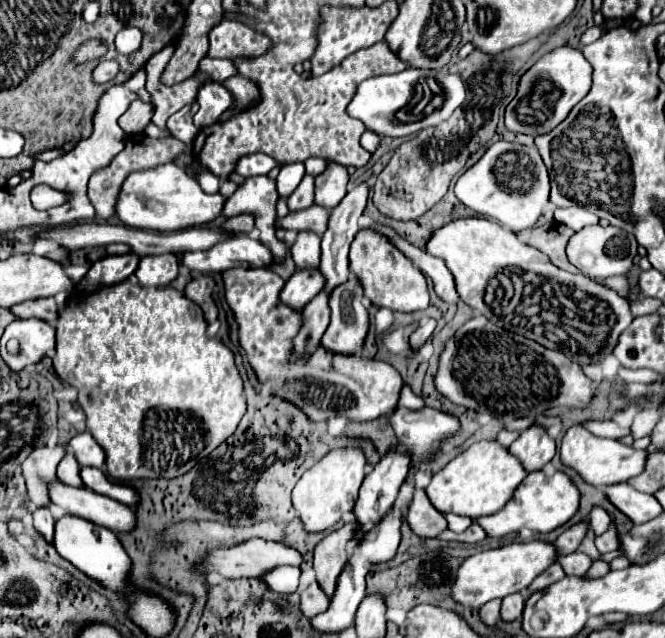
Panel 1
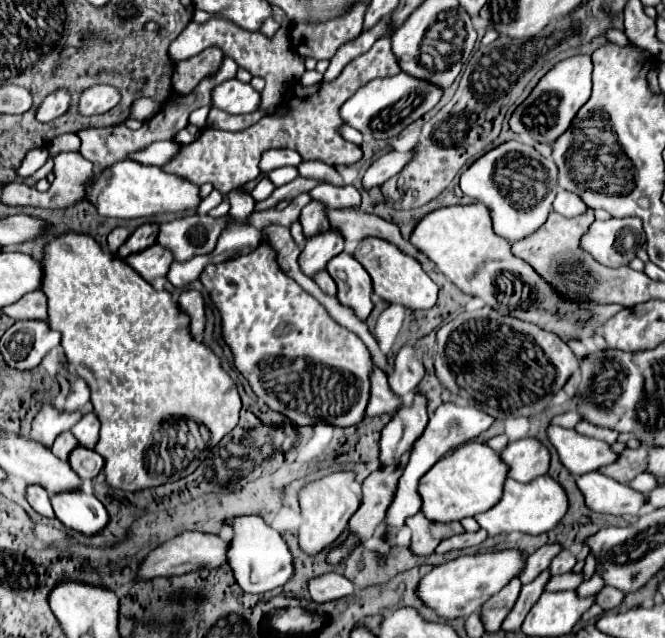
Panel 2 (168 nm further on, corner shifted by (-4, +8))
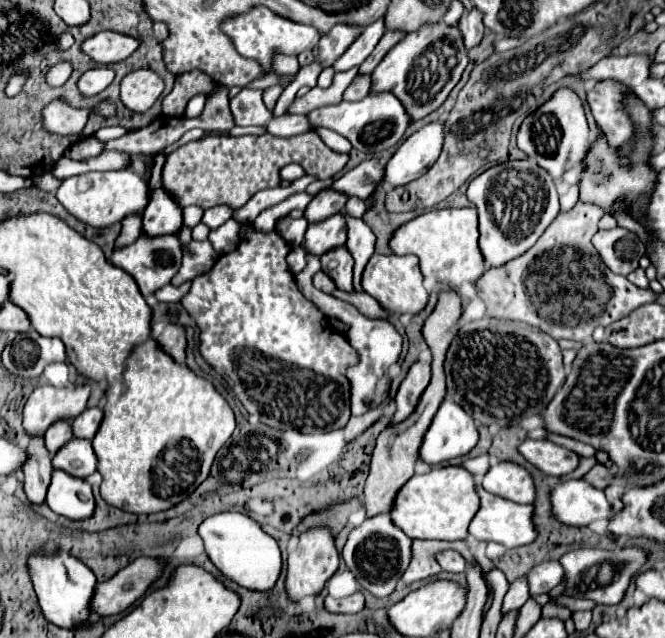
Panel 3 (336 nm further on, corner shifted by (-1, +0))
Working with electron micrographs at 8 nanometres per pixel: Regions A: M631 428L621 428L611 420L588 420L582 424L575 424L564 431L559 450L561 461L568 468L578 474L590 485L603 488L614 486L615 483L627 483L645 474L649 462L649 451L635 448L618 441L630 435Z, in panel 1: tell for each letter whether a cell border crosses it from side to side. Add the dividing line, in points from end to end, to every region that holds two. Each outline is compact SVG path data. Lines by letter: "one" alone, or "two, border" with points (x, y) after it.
A: two, border (582, 423), (595, 434), (617, 439)

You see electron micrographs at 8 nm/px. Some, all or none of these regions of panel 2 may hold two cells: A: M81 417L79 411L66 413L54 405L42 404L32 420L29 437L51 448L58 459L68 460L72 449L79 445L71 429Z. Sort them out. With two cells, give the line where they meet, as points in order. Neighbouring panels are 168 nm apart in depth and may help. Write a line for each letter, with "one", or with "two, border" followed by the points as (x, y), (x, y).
A: two, border (70, 431), (63, 431), (53, 441), (50, 445), (51, 447)

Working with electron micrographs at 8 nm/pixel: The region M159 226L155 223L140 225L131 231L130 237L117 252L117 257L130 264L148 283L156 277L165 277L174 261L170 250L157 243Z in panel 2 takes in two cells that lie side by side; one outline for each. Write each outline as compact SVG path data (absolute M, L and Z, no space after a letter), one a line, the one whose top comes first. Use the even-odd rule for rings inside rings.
M144 223L132 230L128 240L118 249L117 257L125 259L127 255L138 253L153 245L157 242L159 226L155 223Z
M154 242L147 249L127 255L124 259L134 271L141 275L148 283L152 283L156 277L165 277L172 266L174 256L166 246Z

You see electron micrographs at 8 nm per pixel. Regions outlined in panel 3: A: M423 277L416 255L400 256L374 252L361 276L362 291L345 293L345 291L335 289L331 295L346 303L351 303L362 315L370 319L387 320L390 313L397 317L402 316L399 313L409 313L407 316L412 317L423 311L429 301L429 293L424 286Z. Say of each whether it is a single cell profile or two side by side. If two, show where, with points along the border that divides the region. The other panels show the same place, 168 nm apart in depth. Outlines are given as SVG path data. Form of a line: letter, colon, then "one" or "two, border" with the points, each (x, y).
A: two, border (362, 291), (365, 290), (389, 313)

